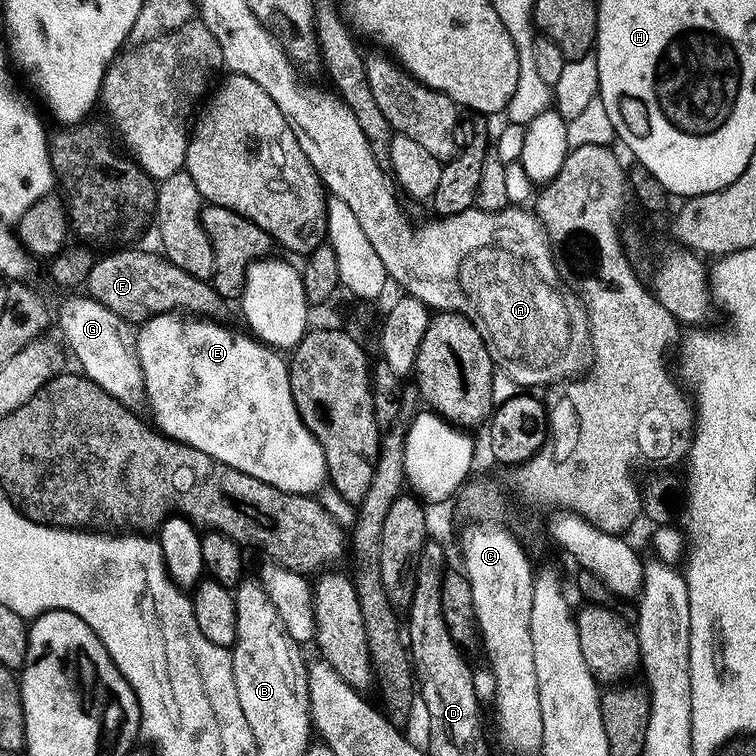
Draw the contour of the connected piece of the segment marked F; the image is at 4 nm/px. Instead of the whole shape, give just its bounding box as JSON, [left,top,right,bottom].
[86,248,226,323]

